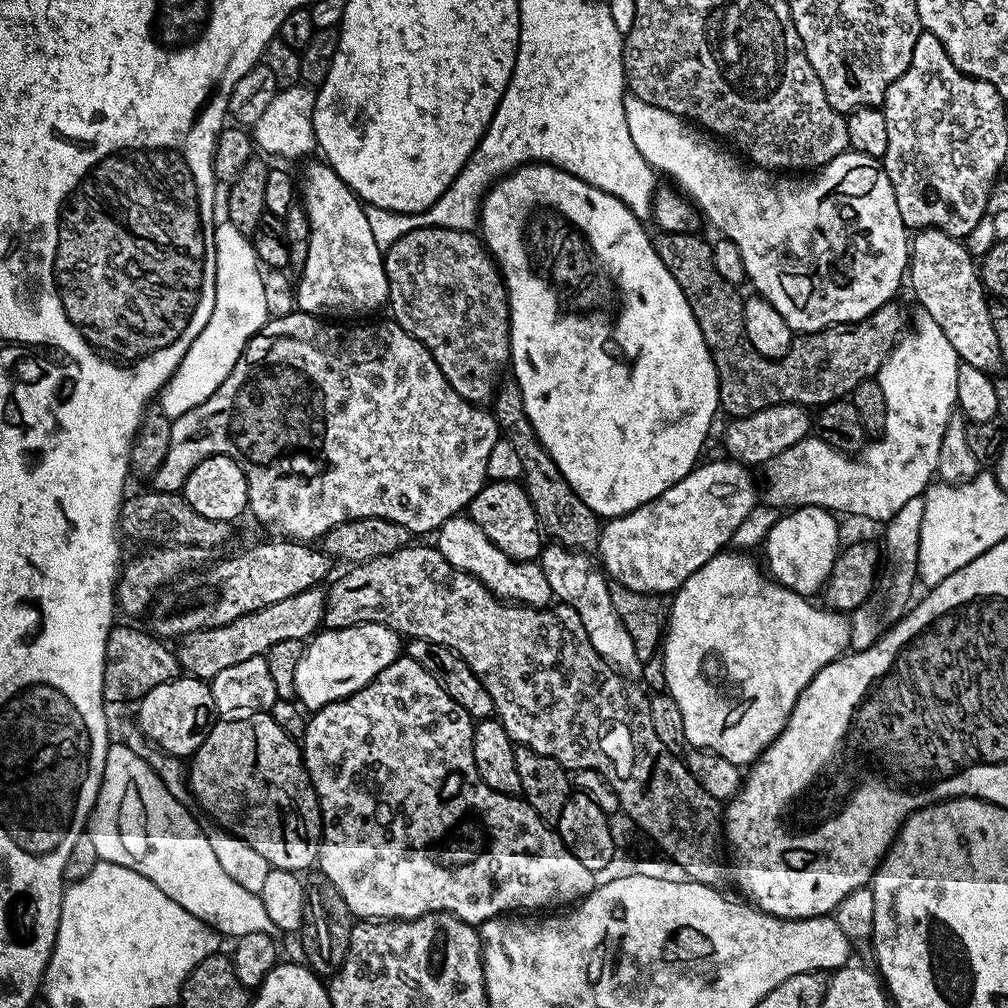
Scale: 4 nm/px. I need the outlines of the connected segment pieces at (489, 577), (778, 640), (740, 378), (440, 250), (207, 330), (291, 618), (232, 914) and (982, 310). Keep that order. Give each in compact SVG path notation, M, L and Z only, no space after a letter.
M467 515L450 517L435 533L434 539L434 547L440 551L442 558L446 558L446 562L450 562L450 566L470 574L500 599L525 604L527 608L546 608L553 603L550 582L546 582L546 574L539 563L511 560L498 550L498 546L494 546L494 542L490 542L490 538L486 538L484 531Z
M725 550L719 552L714 558L710 558L710 562L706 562L706 566L694 570L694 574L690 574L690 578L686 578L684 585L677 588L671 597L671 600L673 599L672 612L670 608L670 615L666 620L666 635L662 640L664 684L668 687L665 688L667 695L672 696L674 702L678 702L678 710L682 710L682 722L686 726L684 739L693 749L705 749L713 752L728 763L751 766L778 738L778 734L782 734L802 690L806 690L806 686L812 681L814 674L818 674L818 670L825 668L831 660L838 660L849 651L852 642L852 626L847 615L830 612L820 606L815 608L809 597L799 596L794 590L782 587L779 582L769 578L765 569L761 565L760 569L750 557L739 556L738 553L731 552Z
M660 232L654 243L662 266L674 274L674 282L690 302L694 322L702 330L716 367L720 407L729 412L729 417L749 416L779 404L823 406L847 397L863 380L871 380L879 373L905 331L903 310L896 302L889 302L865 320L797 335L782 359L766 358L750 346L744 333L744 300L736 293L737 285L726 282L714 270L712 244L698 237L687 232Z
M415 228L410 234L402 234L394 246L386 249L383 258L388 279L387 307L392 308L394 323L430 350L438 370L462 399L479 405L491 401L501 383L500 375L511 361L509 304L503 276L481 237L449 228Z
M226 218L216 226L216 297L210 322L202 326L202 334L190 342L190 350L182 358L178 370L165 382L158 393L158 408L165 416L177 420L186 410L194 410L234 370L238 358L244 354L244 347L251 336L257 336L269 323L263 290L264 272L256 259L256 245L238 226Z
M317 586L302 594L294 594L294 598L282 598L282 602L262 606L262 610L257 612L242 614L229 624L191 632L179 641L180 648L175 649L176 659L187 675L210 682L229 666L238 666L238 662L246 662L246 658L264 656L271 648L278 646L278 642L307 641L321 627L325 599L325 589Z
M112 742L108 746L106 770L102 774L102 786L98 790L96 804L92 807L92 818L88 822L86 835L94 838L94 847L102 860L126 866L126 870L134 870L142 874L142 878L150 878L150 882L154 882L162 894L174 898L182 910L190 910L190 914L211 924L221 937L239 938L246 934L272 932L274 927L259 895L238 886L234 878L227 876L210 847L207 831L203 827L200 829L199 822L184 806L181 800L170 794L170 790L166 790L154 769L128 748L127 743Z
M937 228L917 231L910 240L910 263L906 276L910 284L912 280L912 292L920 303L919 307L928 312L938 326L942 326L942 334L946 334L961 361L992 374L995 368L1001 367L1001 363L990 300L977 261L975 264L971 254L960 244L963 243L957 237L947 236Z

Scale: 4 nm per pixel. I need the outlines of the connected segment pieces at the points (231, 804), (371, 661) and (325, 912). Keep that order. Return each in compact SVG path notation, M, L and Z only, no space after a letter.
M267 711L217 719L202 746L190 757L186 779L191 799L196 799L197 806L212 819L211 823L254 846L273 868L304 874L311 864L313 867L319 861L324 820L320 817L320 803L304 765L301 745L288 736Z
M351 624L349 628L324 628L305 643L302 658L298 658L298 670L294 670L295 699L308 710L324 708L335 700L345 700L350 694L365 688L379 672L386 670L386 666L400 659L401 655L400 633L384 624Z
M323 874L309 875L304 885L306 915L299 933L303 959L309 968L321 978L331 978L339 970L348 953L354 917L346 906L346 898L338 894L334 882Z

